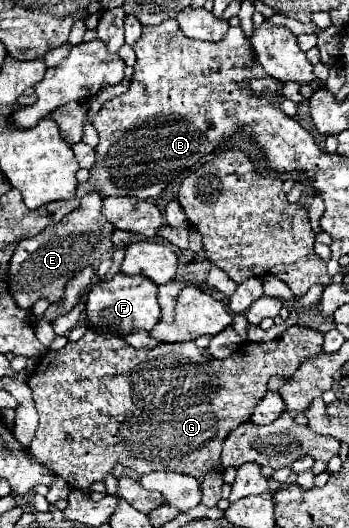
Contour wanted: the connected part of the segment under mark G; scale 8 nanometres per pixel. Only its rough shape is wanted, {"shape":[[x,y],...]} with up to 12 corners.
{"shape":[[291,326],[215,360],[88,330],[41,356],[29,450],[85,494],[117,464],[203,480]]}

